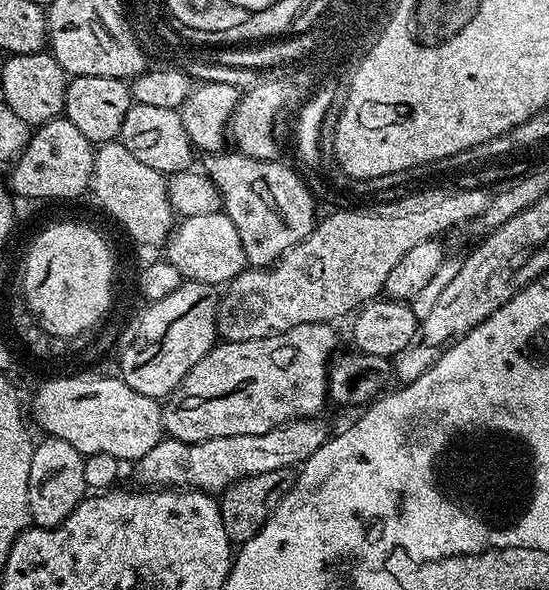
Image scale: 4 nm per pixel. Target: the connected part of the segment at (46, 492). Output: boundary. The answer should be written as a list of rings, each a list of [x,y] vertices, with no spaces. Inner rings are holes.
[[[44,436],[33,445],[30,456],[30,480],[26,483],[28,492],[28,516],[35,525],[57,526],[78,508],[80,501],[89,493],[86,479],[82,473],[85,455],[74,448],[74,444],[66,444],[66,440],[58,440]]]

